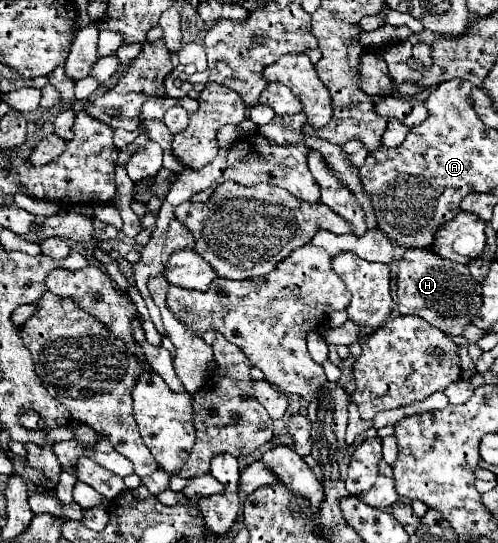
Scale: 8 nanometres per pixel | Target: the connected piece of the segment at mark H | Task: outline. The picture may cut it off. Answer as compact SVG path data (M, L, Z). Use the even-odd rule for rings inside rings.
M407 249L405 259L399 261L399 275L397 275L397 305L403 315L417 315L441 329L449 335L463 335L465 327L473 323L475 311L481 307L481 283L473 279L467 265L455 263L451 259L443 259L429 249Z

